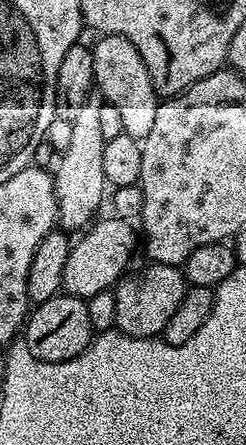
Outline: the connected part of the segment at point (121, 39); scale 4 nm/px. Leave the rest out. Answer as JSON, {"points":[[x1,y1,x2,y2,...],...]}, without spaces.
{"points":[[106,33,96,39,98,41,92,42,91,45,93,50,93,80,96,88,108,104,119,107,119,116,123,119,124,132,132,137,143,139,147,135,147,131,151,131,151,127,155,124,155,111,159,104,159,94,151,83,147,63,143,63,143,55,139,55,139,51,135,51,135,43,131,43,131,39,127,39,123,35]]}

